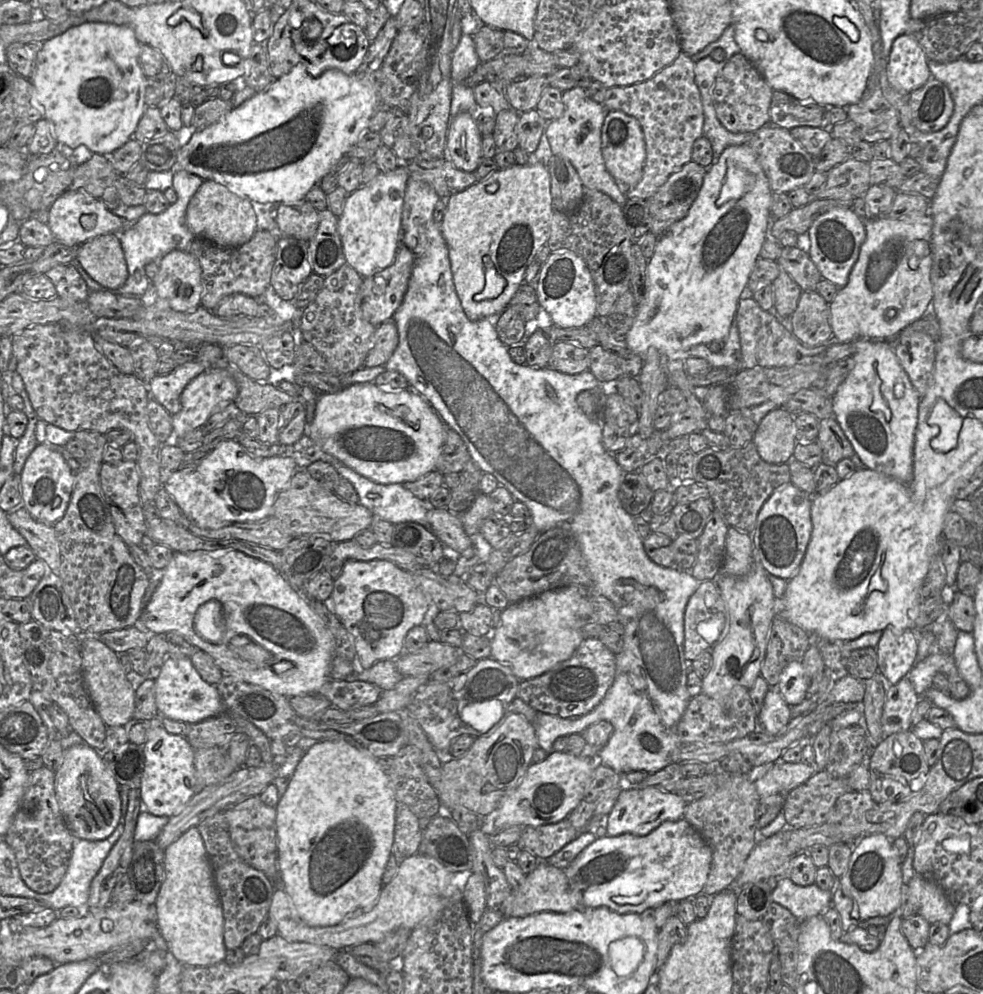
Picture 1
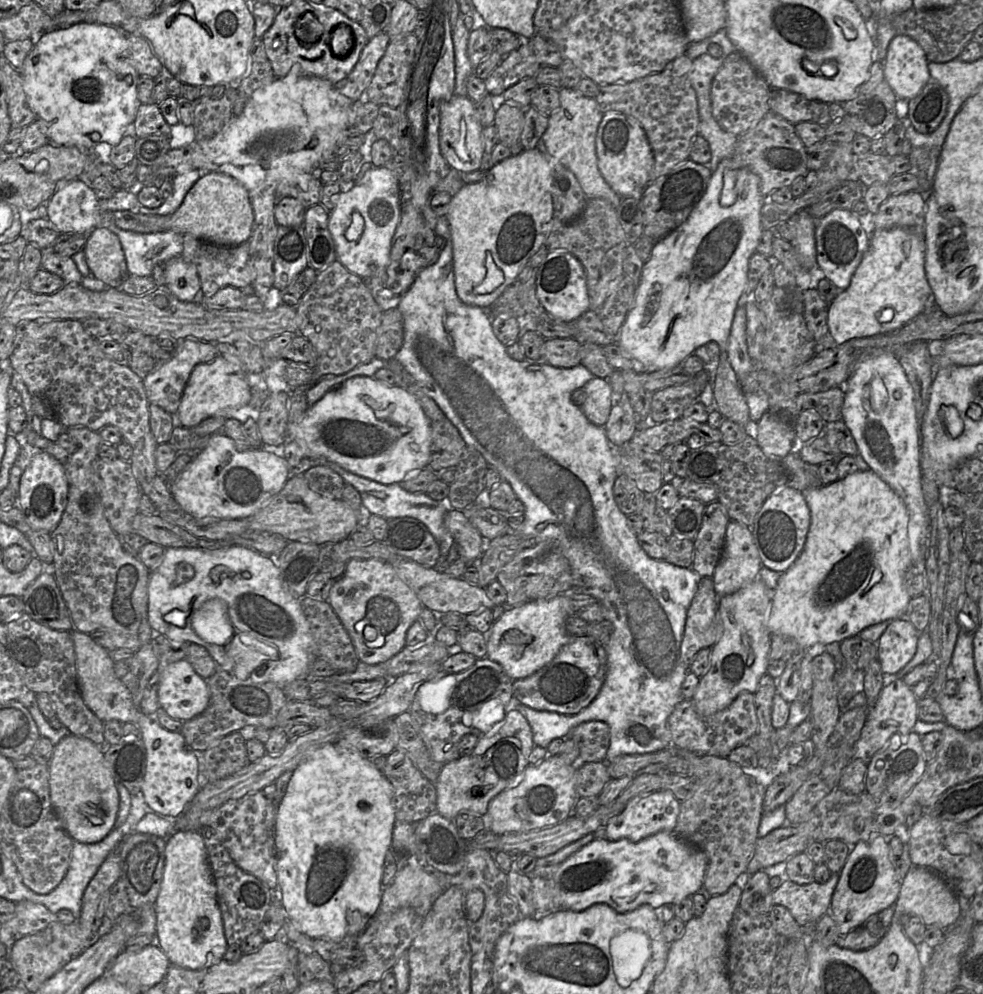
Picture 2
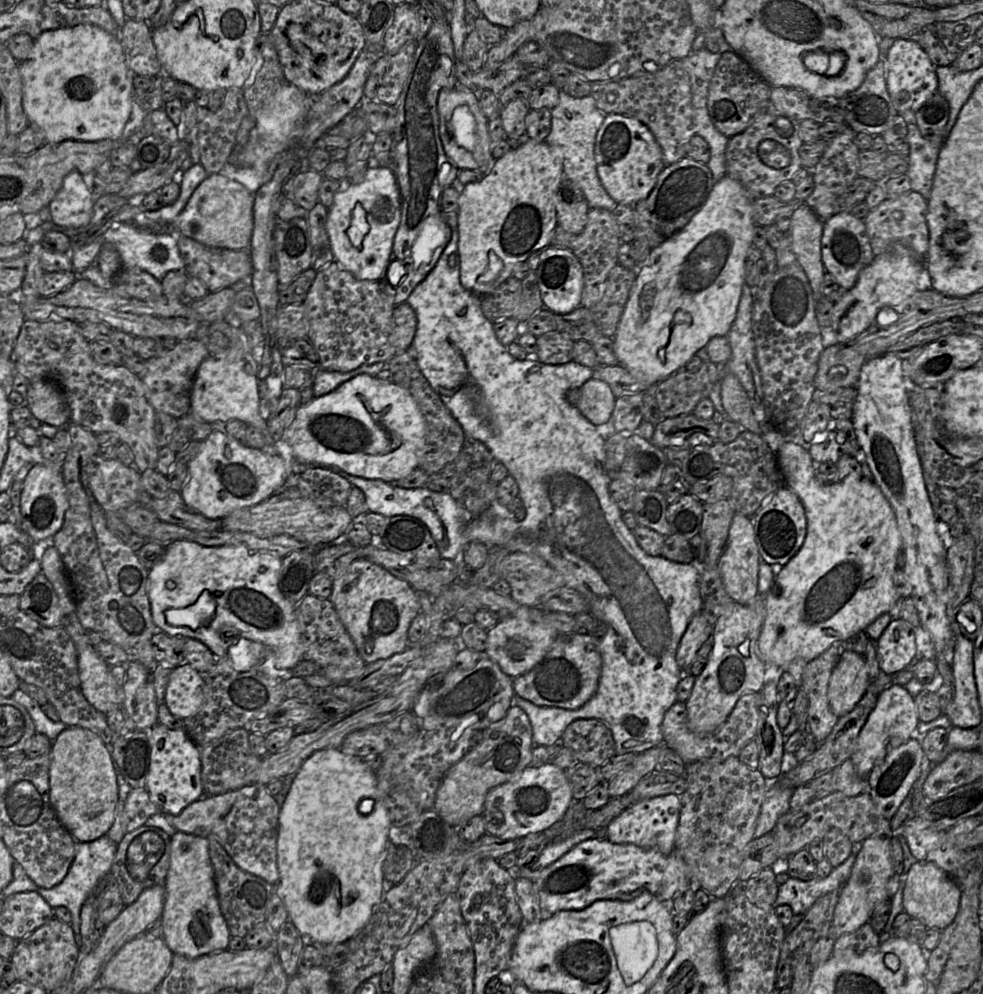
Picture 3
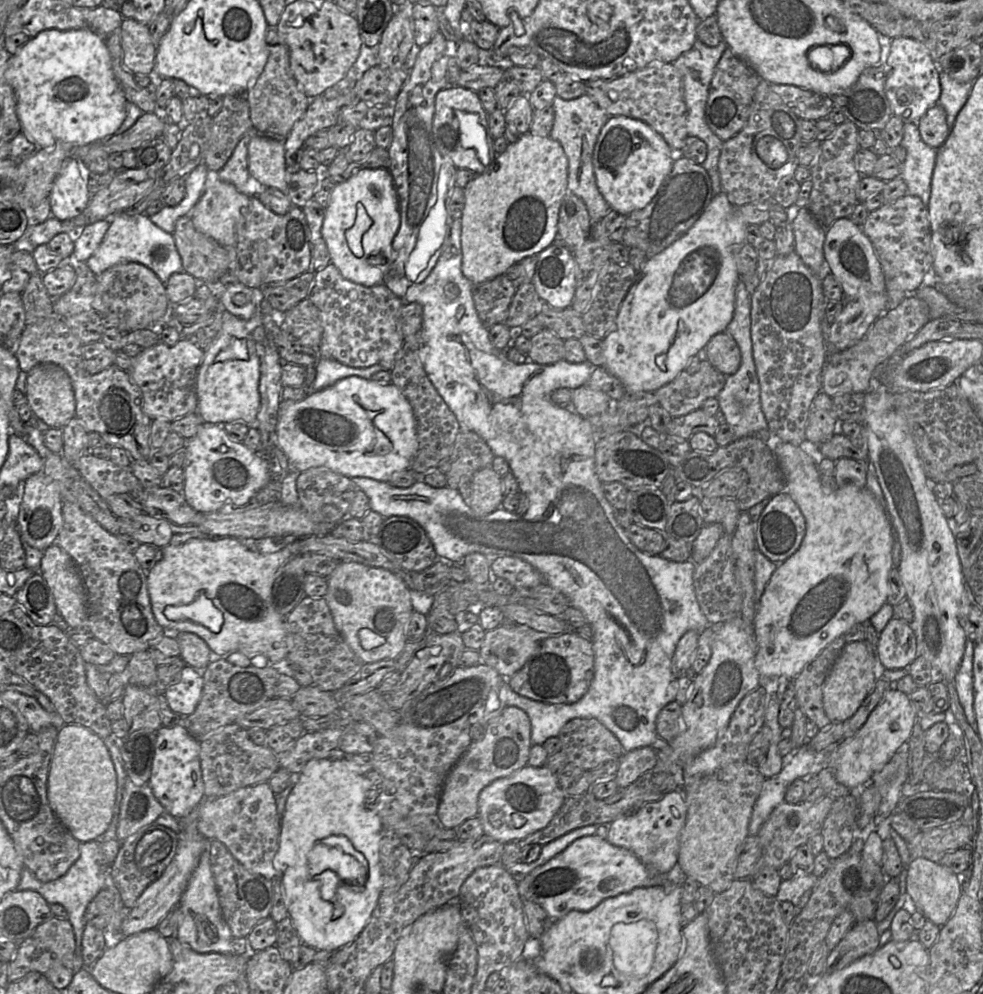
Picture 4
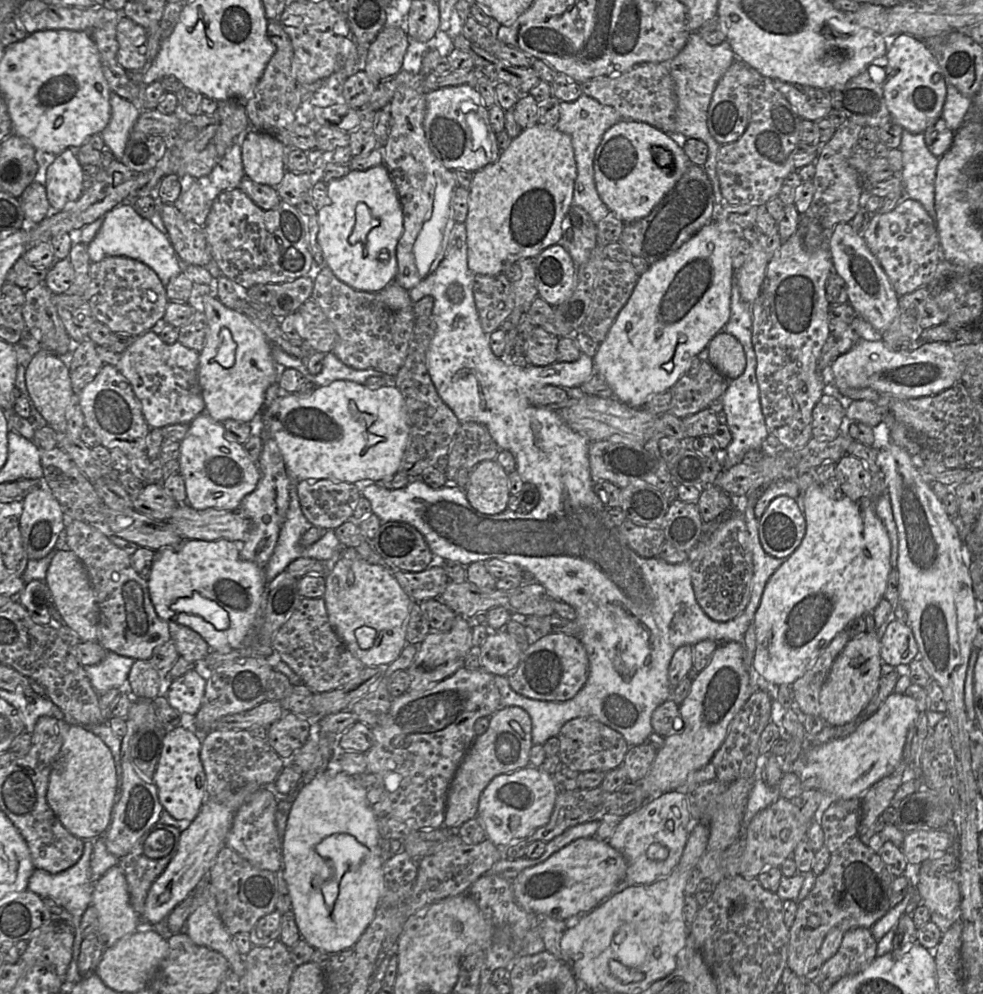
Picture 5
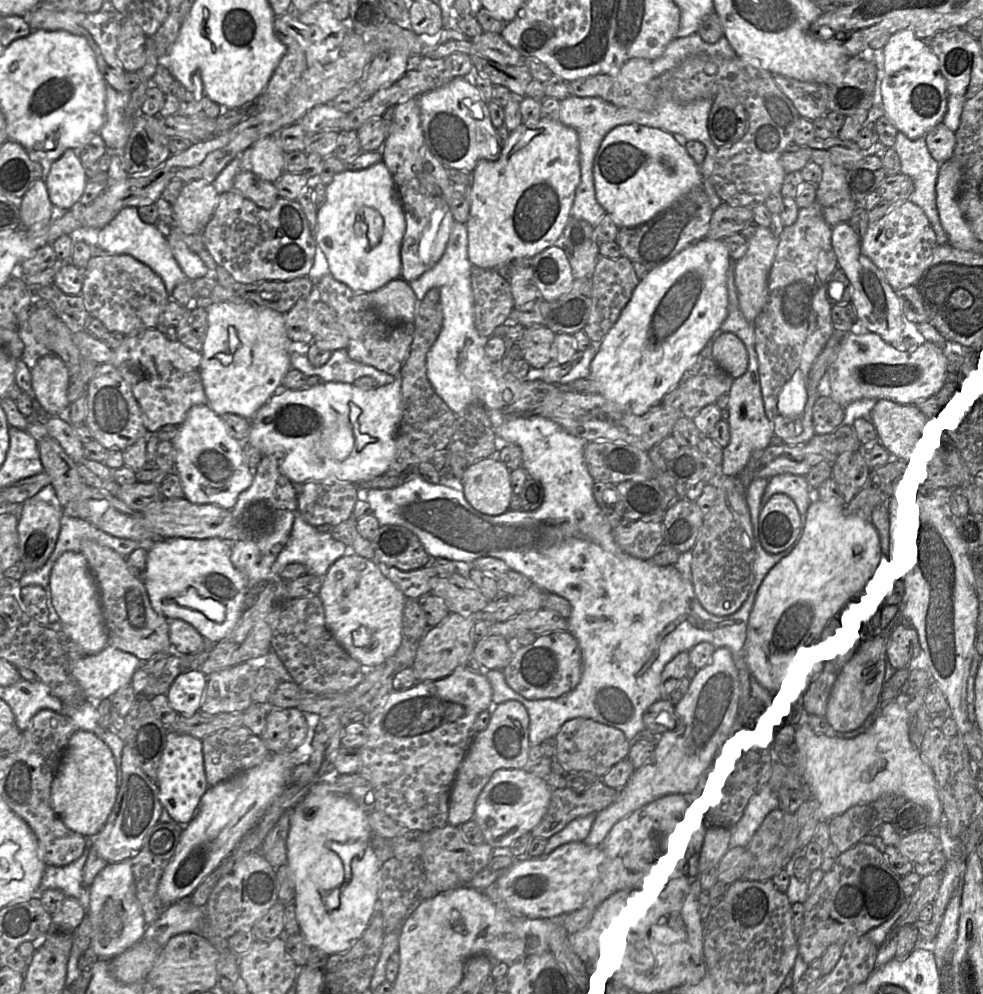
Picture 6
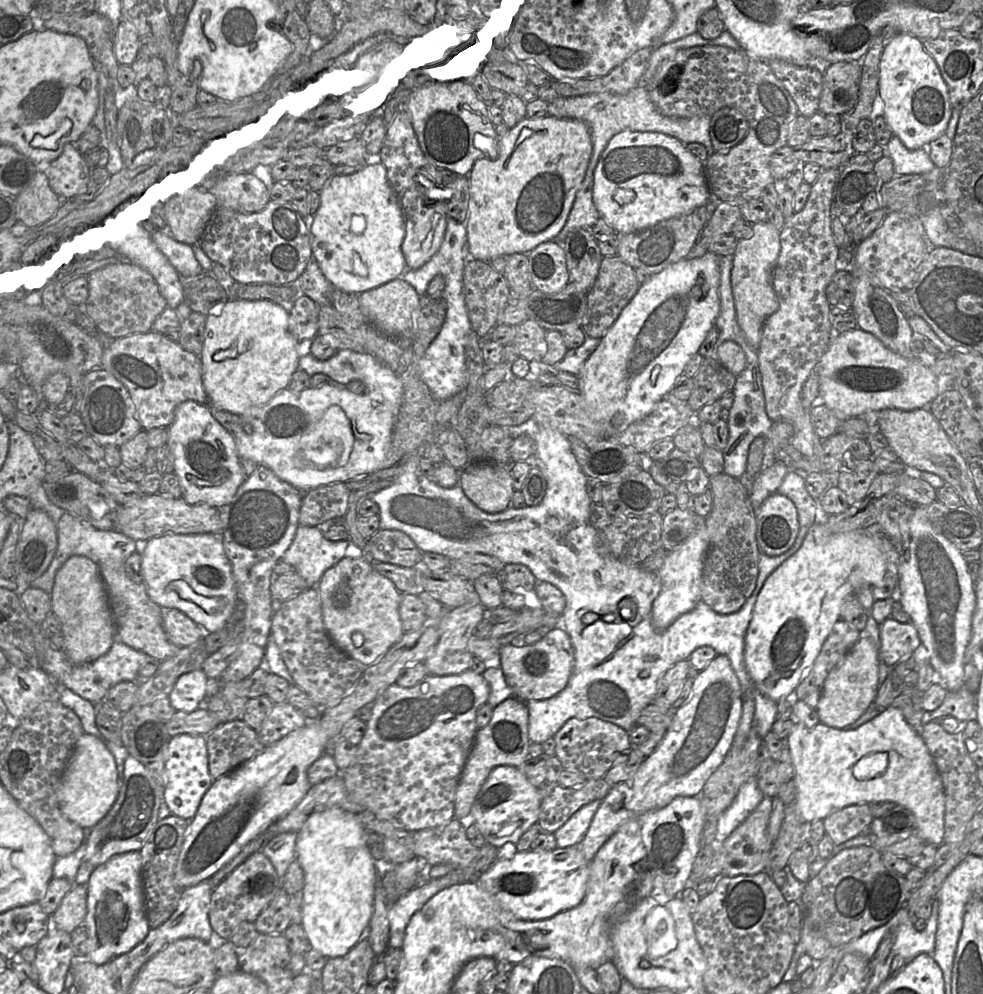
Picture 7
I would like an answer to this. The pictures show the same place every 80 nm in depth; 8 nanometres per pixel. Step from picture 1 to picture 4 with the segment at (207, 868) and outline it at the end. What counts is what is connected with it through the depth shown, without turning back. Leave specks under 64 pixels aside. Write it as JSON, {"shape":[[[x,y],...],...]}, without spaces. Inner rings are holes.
{"shape":[[[210,841],[202,852],[199,862],[193,871],[189,882],[177,905],[179,910],[179,923],[176,938],[190,946],[197,953],[235,954],[233,952],[231,930],[225,921],[218,891],[211,869]]]}

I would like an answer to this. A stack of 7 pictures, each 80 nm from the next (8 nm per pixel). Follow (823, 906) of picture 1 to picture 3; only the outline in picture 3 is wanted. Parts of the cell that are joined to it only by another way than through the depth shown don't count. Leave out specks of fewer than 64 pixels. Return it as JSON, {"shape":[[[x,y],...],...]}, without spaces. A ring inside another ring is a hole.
{"shape":[[[862,843],[853,844],[851,855],[840,866],[833,868],[826,878],[816,877],[803,881],[790,877],[779,886],[775,906],[786,904],[791,907],[794,915],[805,915],[820,897],[841,889],[851,874],[861,845]]]}

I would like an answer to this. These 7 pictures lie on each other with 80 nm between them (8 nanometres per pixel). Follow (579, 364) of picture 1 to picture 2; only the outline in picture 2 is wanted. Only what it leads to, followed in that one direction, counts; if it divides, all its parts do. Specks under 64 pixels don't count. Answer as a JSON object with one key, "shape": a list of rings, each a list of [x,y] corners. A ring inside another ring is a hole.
{"shape":[[[574,338],[546,339],[541,348],[542,360],[557,368],[572,368],[581,364],[581,344]]]}

